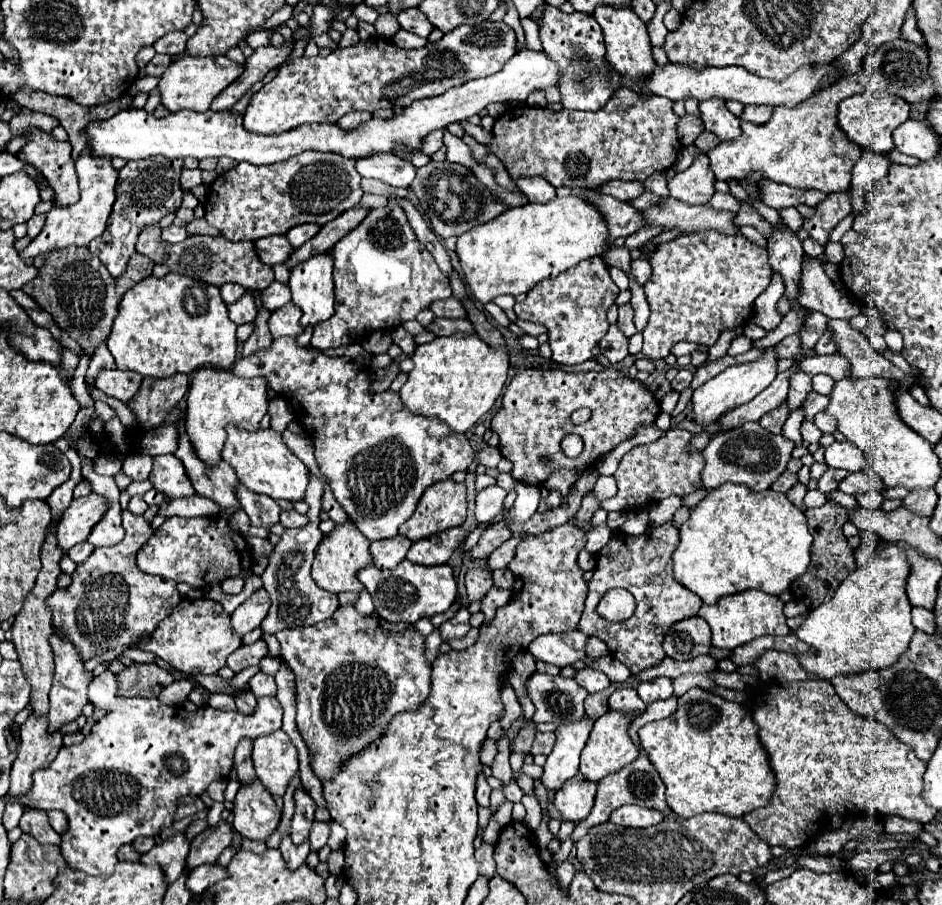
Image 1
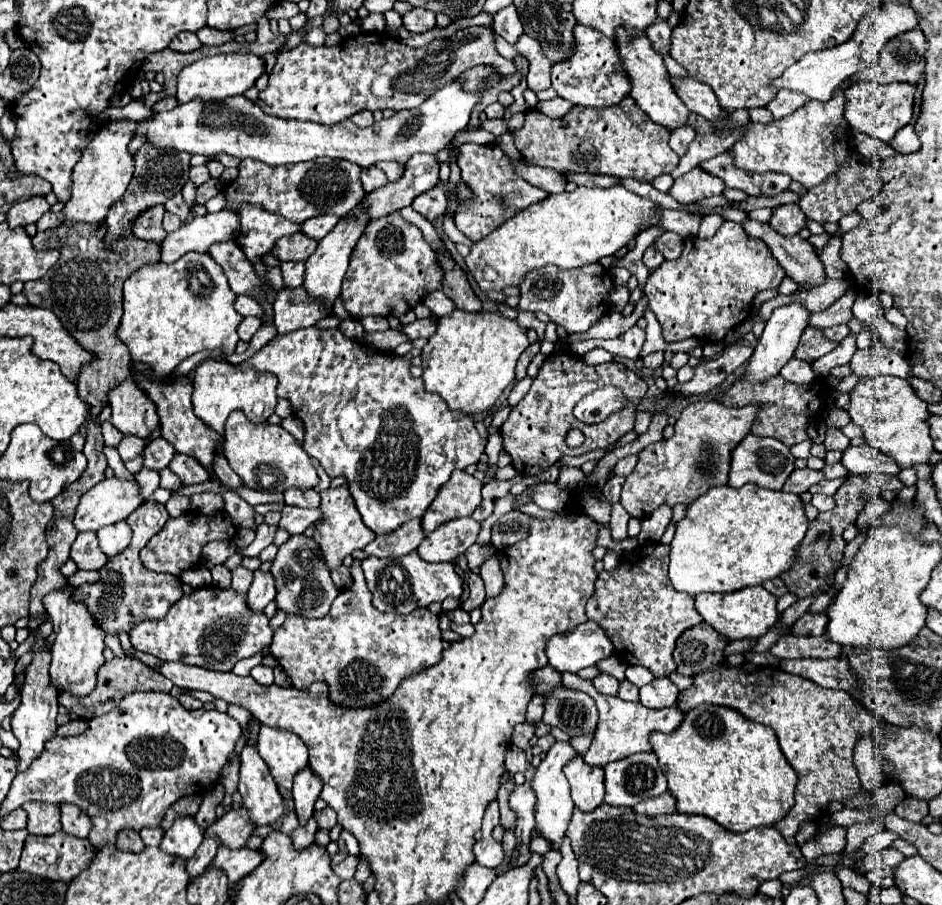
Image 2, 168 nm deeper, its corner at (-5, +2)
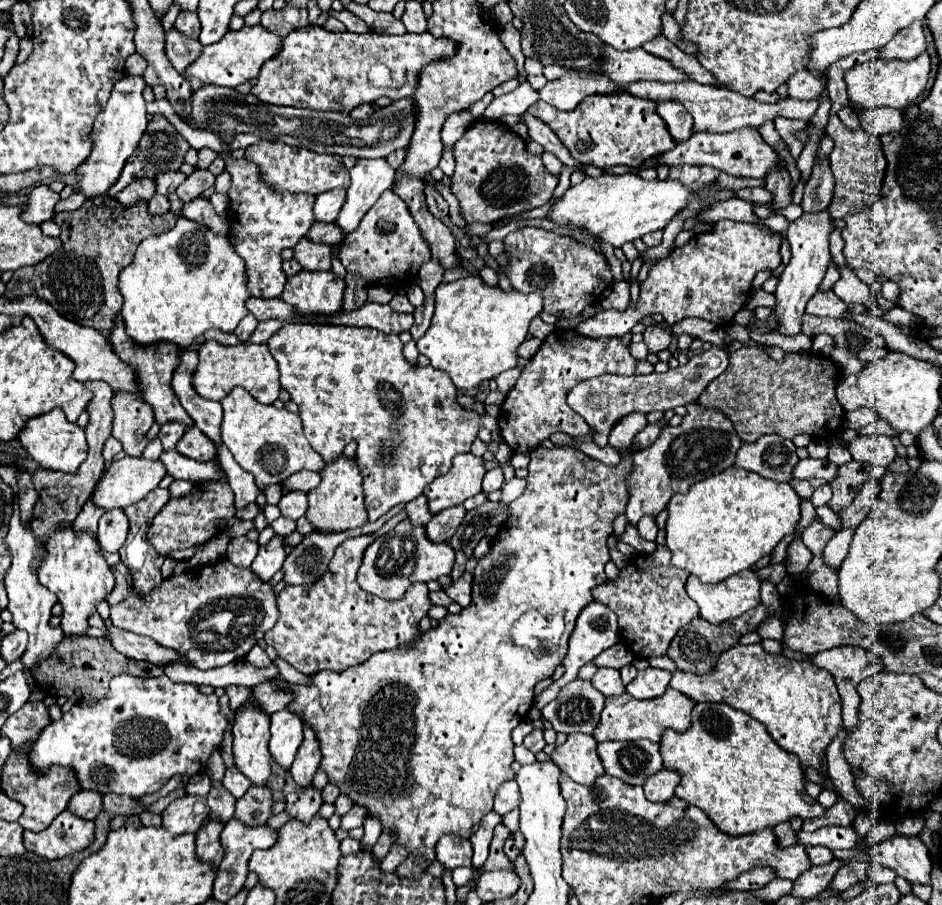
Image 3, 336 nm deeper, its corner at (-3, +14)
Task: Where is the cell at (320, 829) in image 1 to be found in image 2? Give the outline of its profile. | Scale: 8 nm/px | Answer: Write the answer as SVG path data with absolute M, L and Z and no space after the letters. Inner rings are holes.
M326 806L322 812L314 812L314 818L318 820L318 828L324 830L330 830L336 824L336 812L330 806Z

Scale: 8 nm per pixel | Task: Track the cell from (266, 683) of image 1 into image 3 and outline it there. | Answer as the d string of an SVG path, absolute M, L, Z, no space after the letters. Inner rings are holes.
M254 646L252 650L250 650L250 654L246 656L246 660L250 662L250 664L254 664L254 666L258 666L258 668L266 668L266 666L270 666L270 658L268 658L268 654L260 648L260 646Z

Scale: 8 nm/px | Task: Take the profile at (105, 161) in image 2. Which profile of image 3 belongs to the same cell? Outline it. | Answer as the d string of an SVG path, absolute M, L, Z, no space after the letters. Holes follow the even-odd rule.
M124 76L120 82L114 84L112 94L108 104L104 106L104 110L98 114L90 138L92 138L92 152L88 156L86 162L80 164L80 168L76 170L76 180L78 180L78 190L86 196L86 198L94 198L104 194L114 182L118 182L122 168L126 164L126 160L134 154L144 130L146 130L146 102L142 98L142 90L144 90L146 82L142 76Z

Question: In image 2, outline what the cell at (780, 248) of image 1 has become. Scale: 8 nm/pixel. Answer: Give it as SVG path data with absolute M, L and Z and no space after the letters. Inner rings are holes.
M784 204L784 206L776 206L772 210L772 218L770 224L776 232L780 232L782 236L792 236L798 234L804 228L806 216L804 212L800 212L798 204Z

